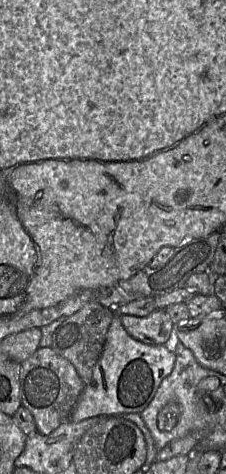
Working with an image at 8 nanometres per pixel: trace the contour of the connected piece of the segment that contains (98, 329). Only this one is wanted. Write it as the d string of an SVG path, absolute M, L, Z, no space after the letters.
M92 300L66 317L53 333L52 349L74 365L85 385L91 381L93 368L103 352L107 332L115 315L114 309Z

